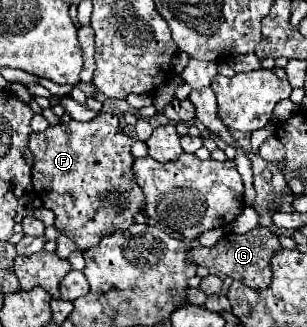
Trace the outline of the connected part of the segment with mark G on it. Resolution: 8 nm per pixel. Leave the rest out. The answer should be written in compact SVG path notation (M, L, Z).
M256 227L250 233L242 233L242 235L234 235L234 233L226 233L214 247L194 247L190 249L190 263L194 265L204 265L208 269L216 269L232 279L238 279L240 283L246 283L246 287L256 289L256 291L264 291L270 281L272 281L272 257L278 253L278 249L282 249L278 237L266 229L266 227Z

